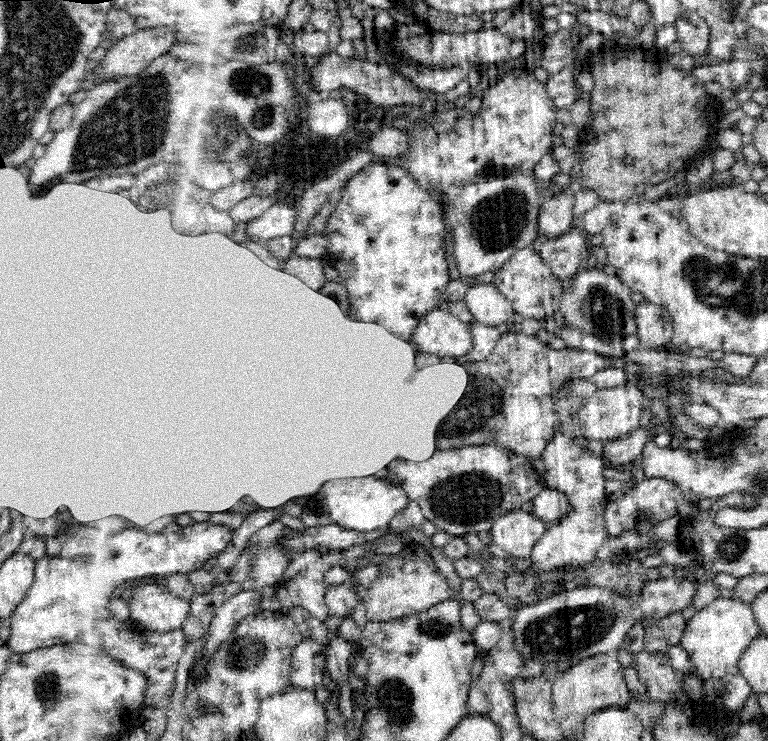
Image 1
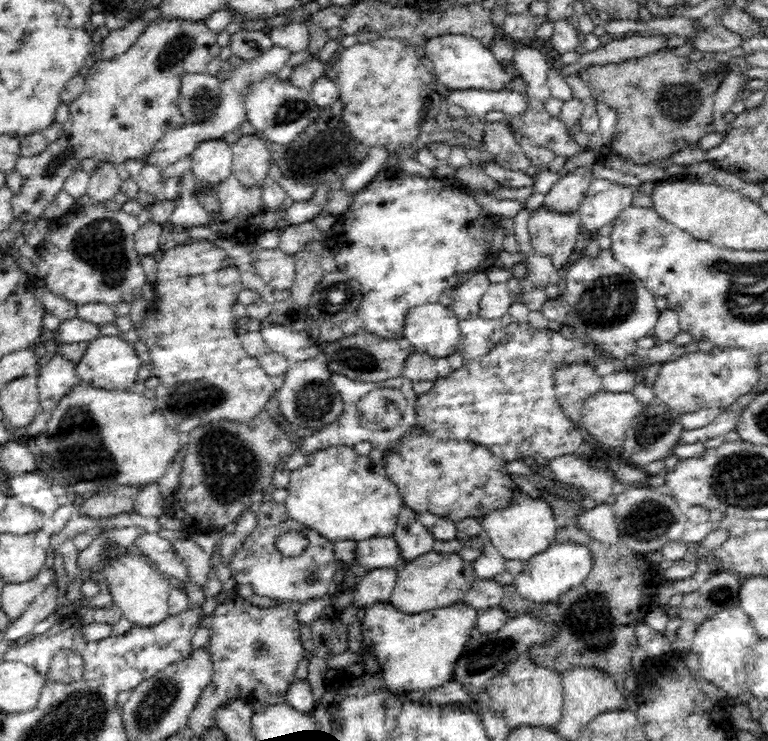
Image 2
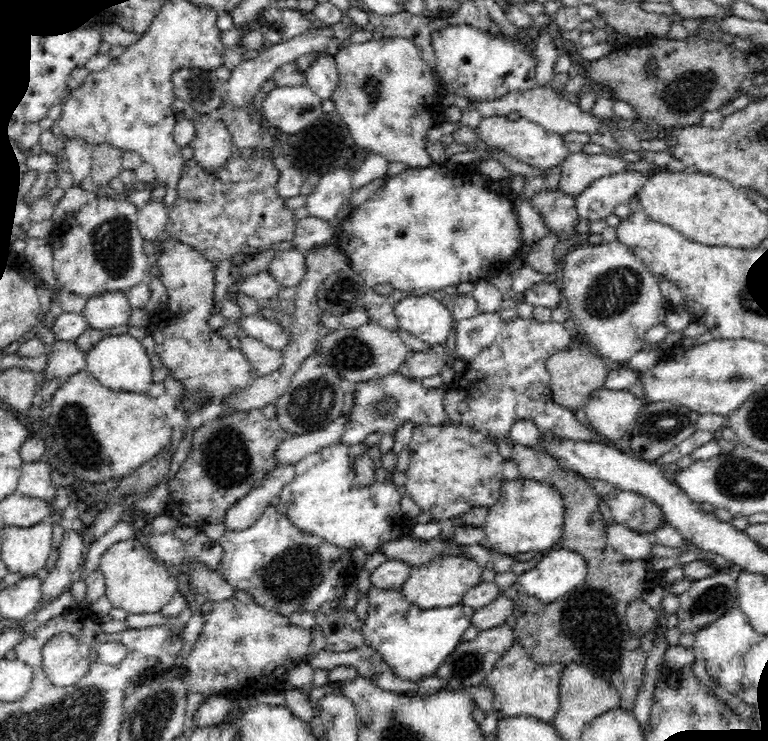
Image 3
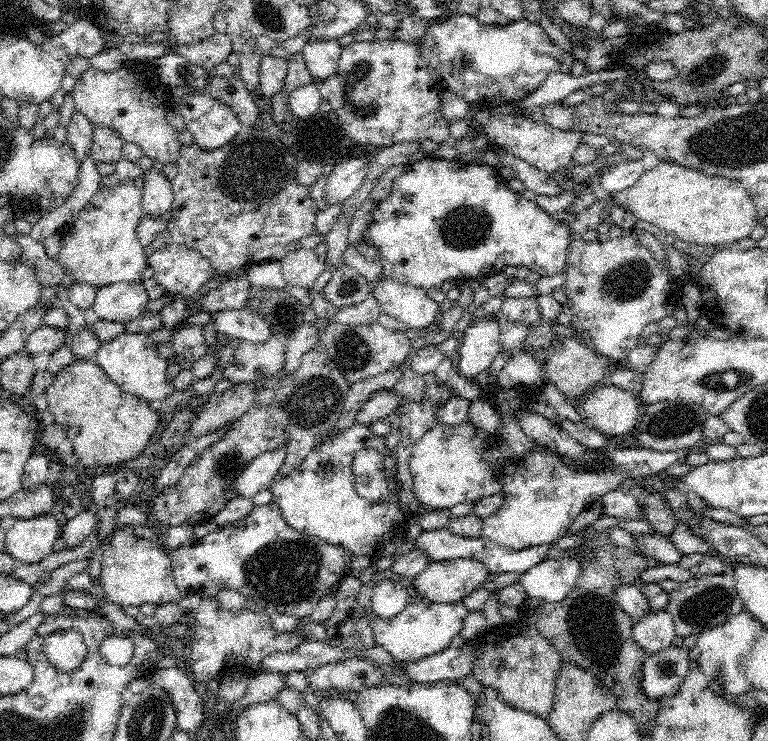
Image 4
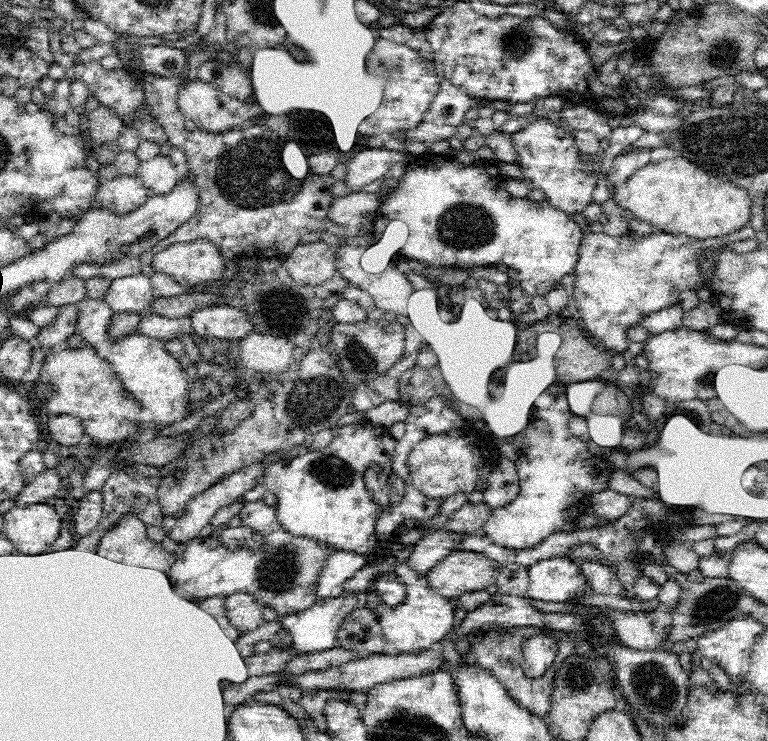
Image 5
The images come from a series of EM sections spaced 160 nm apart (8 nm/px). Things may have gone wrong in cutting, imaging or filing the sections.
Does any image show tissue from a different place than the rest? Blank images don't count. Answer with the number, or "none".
none

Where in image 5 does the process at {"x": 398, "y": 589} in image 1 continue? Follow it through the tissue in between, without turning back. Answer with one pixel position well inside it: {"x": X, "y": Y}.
{"x": 461, "y": 573}

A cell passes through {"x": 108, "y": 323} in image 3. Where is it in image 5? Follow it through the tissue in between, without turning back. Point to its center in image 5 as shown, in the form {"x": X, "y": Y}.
{"x": 133, "y": 294}

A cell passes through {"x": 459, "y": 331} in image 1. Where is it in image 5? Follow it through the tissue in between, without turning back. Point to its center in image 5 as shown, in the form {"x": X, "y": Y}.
{"x": 390, "y": 289}

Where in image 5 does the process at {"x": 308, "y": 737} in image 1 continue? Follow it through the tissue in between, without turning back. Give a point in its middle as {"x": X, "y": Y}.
{"x": 270, "y": 740}

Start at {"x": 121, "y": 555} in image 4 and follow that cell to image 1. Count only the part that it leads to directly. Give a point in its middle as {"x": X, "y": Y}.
{"x": 154, "y": 607}

